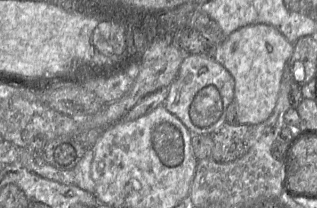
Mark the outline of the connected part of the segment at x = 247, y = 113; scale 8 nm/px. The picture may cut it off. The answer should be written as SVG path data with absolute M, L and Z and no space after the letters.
M252 24L245 27L242 27L233 33L231 33L228 37L224 39L221 46L217 46L217 58L218 60L232 75L235 82L235 101L237 103L237 123L240 125L248 125L248 126L256 126L264 121L266 121L271 114L277 104L278 96L281 89L281 81L283 78L283 73L286 67L289 67L290 62L294 62L294 58L296 57L296 41L288 34L286 31L280 31L277 27L271 24Z

